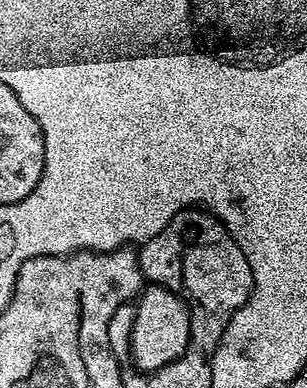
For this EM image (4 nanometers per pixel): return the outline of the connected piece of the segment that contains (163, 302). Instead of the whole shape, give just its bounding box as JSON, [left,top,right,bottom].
[132,284,190,372]

